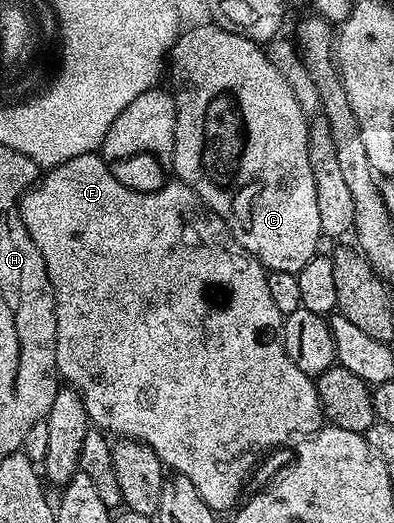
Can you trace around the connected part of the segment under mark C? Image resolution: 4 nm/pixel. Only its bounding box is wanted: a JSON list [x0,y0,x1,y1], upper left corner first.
[168,24,323,274]

